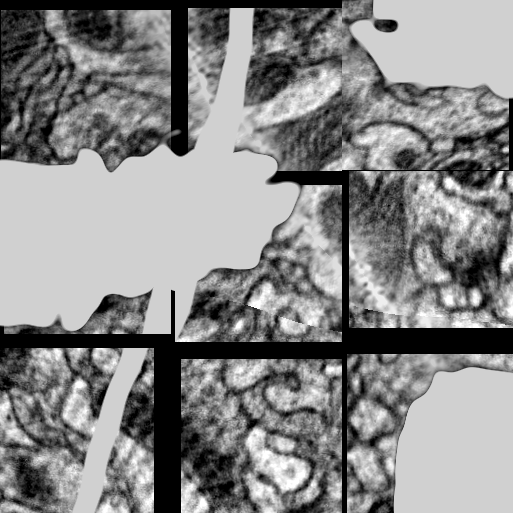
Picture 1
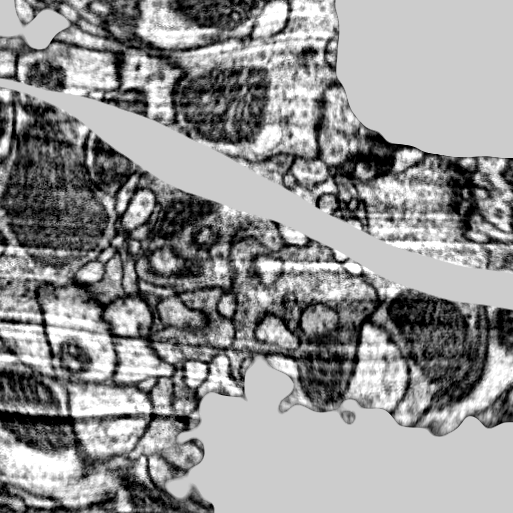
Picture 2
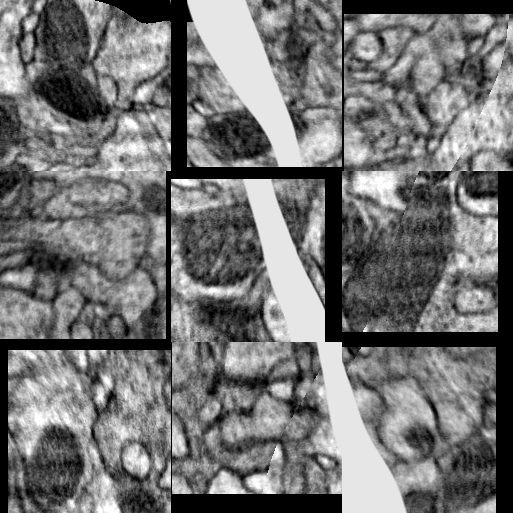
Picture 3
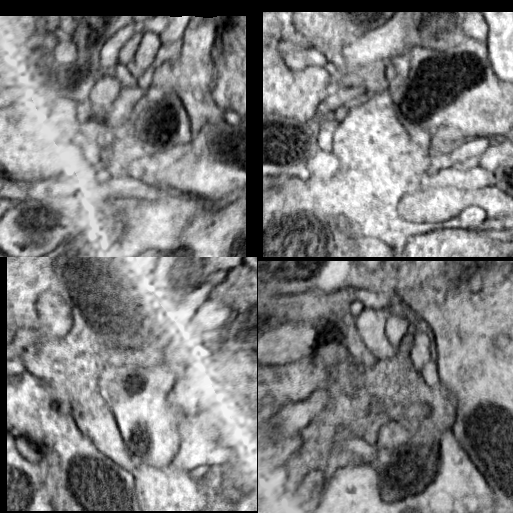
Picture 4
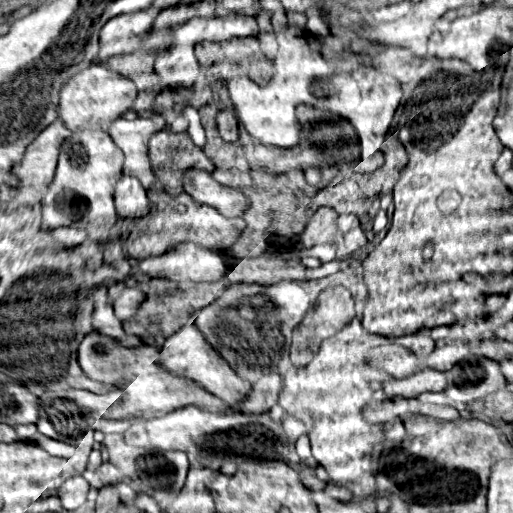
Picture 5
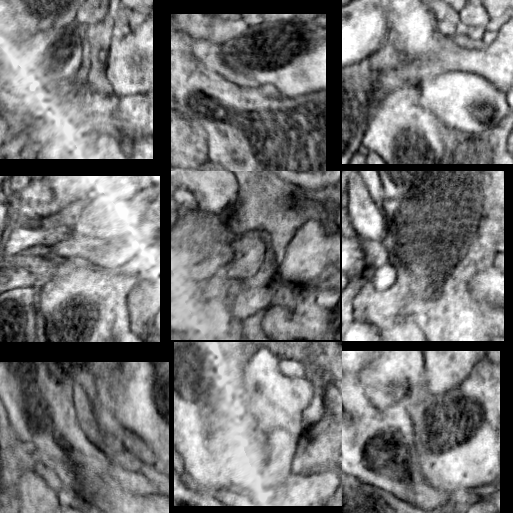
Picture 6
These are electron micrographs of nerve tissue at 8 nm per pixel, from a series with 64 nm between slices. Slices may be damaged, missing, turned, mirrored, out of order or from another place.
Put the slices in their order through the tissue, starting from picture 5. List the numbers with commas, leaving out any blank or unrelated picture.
5, 4, 2, 3, 6, 1

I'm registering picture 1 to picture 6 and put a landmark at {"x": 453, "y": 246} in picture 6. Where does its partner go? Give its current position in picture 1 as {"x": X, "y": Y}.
{"x": 388, "y": 274}

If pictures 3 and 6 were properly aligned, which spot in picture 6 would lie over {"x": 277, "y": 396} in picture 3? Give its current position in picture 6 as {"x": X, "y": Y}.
{"x": 322, "y": 302}

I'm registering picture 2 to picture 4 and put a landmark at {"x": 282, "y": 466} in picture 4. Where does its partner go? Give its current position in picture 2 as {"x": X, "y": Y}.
{"x": 223, "y": 350}

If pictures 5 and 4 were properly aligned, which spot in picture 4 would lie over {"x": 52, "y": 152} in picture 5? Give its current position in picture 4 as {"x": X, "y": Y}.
{"x": 118, "y": 441}

